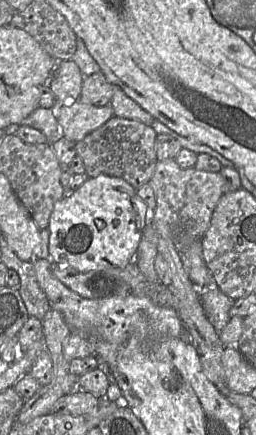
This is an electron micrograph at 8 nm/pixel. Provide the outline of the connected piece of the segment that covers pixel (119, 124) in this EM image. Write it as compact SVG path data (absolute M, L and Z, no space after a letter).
M114 115L76 143L76 154L83 160L89 177L99 175L118 177L138 190L150 181L155 172L157 163L156 137L157 133L151 126Z

